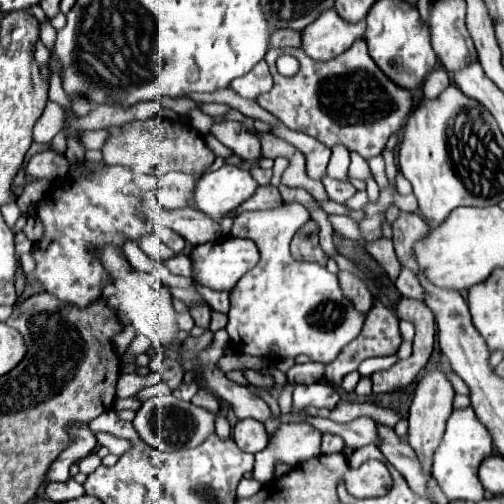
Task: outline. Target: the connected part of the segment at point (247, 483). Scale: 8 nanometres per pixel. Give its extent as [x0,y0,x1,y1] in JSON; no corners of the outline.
[238,478,262,496]

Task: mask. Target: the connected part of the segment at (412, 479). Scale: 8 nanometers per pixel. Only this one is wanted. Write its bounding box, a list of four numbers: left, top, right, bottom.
[376,424,428,496]

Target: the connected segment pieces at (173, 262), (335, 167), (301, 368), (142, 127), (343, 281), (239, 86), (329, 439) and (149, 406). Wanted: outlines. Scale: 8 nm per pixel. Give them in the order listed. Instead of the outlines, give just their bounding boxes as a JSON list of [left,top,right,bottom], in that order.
[[164,254,192,276],[327,146,350,180],[286,362,326,382],[102,118,214,178],[338,272,372,314],[230,60,272,100],[322,434,344,454],[134,396,216,450]]

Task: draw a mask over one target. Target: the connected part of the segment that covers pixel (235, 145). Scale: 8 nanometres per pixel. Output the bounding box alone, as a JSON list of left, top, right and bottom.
[210,120,260,170]

